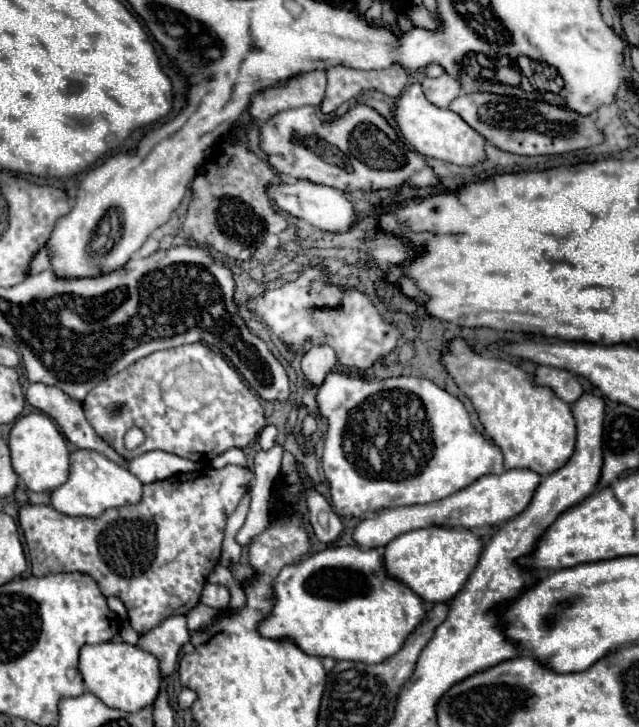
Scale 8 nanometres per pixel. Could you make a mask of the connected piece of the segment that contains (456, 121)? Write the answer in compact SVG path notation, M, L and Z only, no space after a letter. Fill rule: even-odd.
M410 84L404 94L398 98L396 106L396 122L402 130L406 142L410 142L422 156L438 158L458 166L474 166L486 160L486 138L472 130L456 112L442 110L430 104L422 92L420 84Z

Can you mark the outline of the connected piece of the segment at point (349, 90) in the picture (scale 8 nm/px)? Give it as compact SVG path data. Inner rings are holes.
M392 64L382 70L352 70L348 66L332 66L326 70L328 86L320 110L324 114L334 114L336 108L360 96L366 90L378 90L386 96L398 98L408 84L408 74L400 64Z

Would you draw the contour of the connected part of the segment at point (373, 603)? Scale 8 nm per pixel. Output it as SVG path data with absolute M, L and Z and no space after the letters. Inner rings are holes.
M342 546L306 556L298 564L286 566L278 574L274 582L274 592L278 602L270 612L268 620L260 624L260 634L266 638L288 638L310 656L318 658L330 656L336 662L338 660L354 660L364 664L384 662L404 646L406 638L426 618L424 600L418 594L414 594L406 584L388 576L382 554L374 548Z

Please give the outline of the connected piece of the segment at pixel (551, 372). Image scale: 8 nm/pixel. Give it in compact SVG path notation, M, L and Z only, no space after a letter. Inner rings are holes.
M538 366L534 382L552 388L556 392L556 396L562 398L568 404L574 404L584 394L584 390L582 390L576 374L572 374L568 370L562 370L562 368Z

